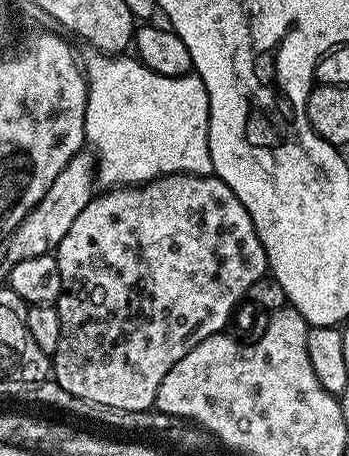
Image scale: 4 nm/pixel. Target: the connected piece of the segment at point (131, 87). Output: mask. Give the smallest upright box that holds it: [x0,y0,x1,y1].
[82,54,213,188]

